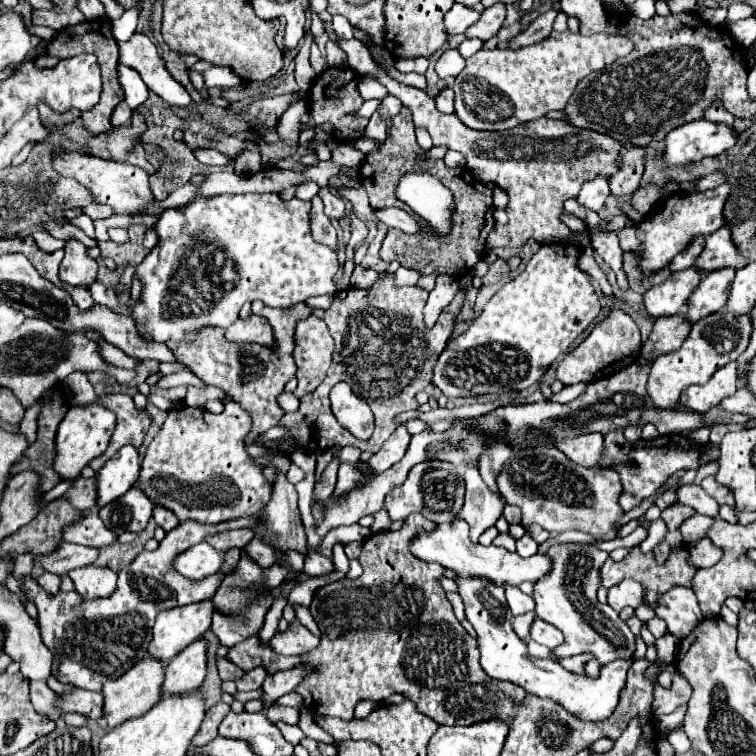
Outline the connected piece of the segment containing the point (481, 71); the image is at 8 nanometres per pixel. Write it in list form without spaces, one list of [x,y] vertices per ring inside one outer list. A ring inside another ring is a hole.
[[[551,32],[549,38],[539,44],[531,44],[527,48],[511,50],[511,48],[495,48],[495,50],[479,50],[471,58],[467,58],[467,66],[455,78],[455,114],[457,118],[473,128],[473,130],[509,130],[519,124],[537,120],[547,116],[553,110],[563,110],[567,100],[573,96],[575,86],[593,70],[601,70],[611,66],[621,56],[627,56],[633,50],[633,44],[625,36],[579,36],[571,32]]]

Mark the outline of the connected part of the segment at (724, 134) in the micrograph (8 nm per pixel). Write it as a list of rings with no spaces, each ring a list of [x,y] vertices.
[[[707,120],[687,122],[667,134],[663,164],[667,168],[687,166],[707,156],[719,156],[733,144],[735,134],[731,134],[731,128],[725,124],[713,124]]]

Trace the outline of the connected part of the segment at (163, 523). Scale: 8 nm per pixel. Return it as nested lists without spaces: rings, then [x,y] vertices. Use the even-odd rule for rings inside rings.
[[[155,506],[155,510],[153,510],[153,520],[155,520],[157,526],[161,526],[165,532],[169,532],[171,528],[175,528],[175,524],[179,524],[177,516],[175,516],[171,510],[161,508],[161,506]]]

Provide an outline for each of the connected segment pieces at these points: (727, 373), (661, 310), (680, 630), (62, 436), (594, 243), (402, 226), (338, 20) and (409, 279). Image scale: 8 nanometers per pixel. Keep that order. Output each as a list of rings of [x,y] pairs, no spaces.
[[[735,362],[719,368],[707,384],[689,386],[683,390],[679,402],[687,404],[695,412],[707,412],[717,406],[723,398],[733,396],[737,390],[737,368]]]
[[[687,268],[683,272],[671,274],[671,278],[659,286],[653,286],[645,292],[645,308],[651,316],[673,316],[687,308],[687,300],[691,292],[699,286],[705,272],[693,268]]]
[[[683,586],[671,588],[663,596],[659,596],[659,606],[655,608],[655,614],[667,622],[667,630],[677,638],[689,636],[703,620],[693,590]]]
[[[95,400],[93,404],[87,406],[71,406],[69,412],[65,414],[63,422],[59,424],[57,430],[57,458],[55,458],[55,470],[65,478],[75,478],[81,474],[81,470],[97,456],[101,456],[111,440],[113,428],[115,428],[115,414],[105,408],[103,404],[99,404],[99,400]]]
[[[575,198],[565,202],[565,212],[584,220],[592,232],[591,247],[599,254],[605,263],[609,264],[614,271],[617,283],[622,290],[628,289],[627,275],[622,270],[622,250],[619,246],[617,233],[606,232],[606,224],[596,212],[586,209],[577,204]]]
[[[381,208],[381,210],[377,210],[377,218],[383,224],[387,224],[389,228],[397,228],[397,230],[407,232],[407,234],[411,234],[411,232],[421,234],[419,220],[415,220],[413,214],[401,210],[401,208]]]
[[[333,16],[333,30],[341,40],[349,40],[353,38],[353,26],[349,24],[347,18],[343,16]]]
[[[401,266],[397,272],[395,272],[395,284],[397,286],[415,286],[421,278],[421,272],[419,270],[411,270],[411,268],[405,268]]]

